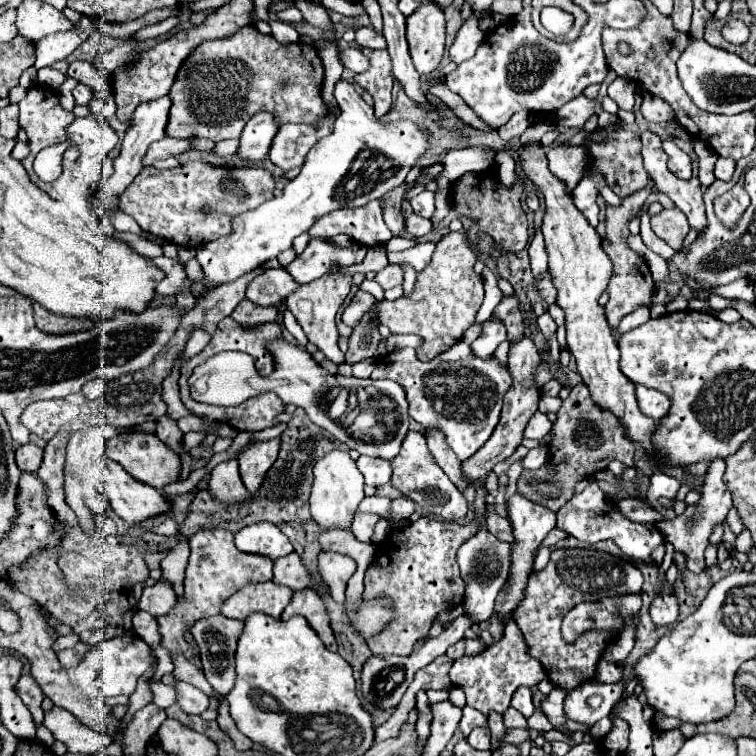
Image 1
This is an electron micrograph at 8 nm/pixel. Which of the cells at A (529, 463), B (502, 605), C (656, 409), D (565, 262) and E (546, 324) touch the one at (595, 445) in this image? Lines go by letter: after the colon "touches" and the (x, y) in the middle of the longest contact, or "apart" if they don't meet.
A: touches (547, 455)
B: touches (550, 508)
C: apart
D: touches (609, 410)
E: apart

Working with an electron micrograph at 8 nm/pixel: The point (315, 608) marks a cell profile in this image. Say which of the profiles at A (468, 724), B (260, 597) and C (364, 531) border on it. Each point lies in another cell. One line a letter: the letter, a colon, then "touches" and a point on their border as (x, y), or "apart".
A: apart
B: touches (287, 603)
C: apart

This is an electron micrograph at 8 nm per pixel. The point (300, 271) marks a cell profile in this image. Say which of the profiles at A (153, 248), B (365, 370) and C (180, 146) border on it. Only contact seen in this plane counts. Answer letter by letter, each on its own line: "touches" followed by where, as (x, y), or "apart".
A: apart
B: apart
C: apart

